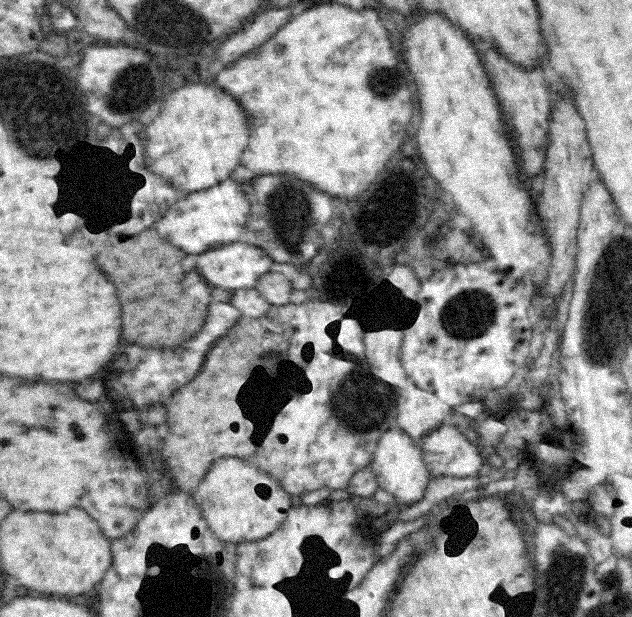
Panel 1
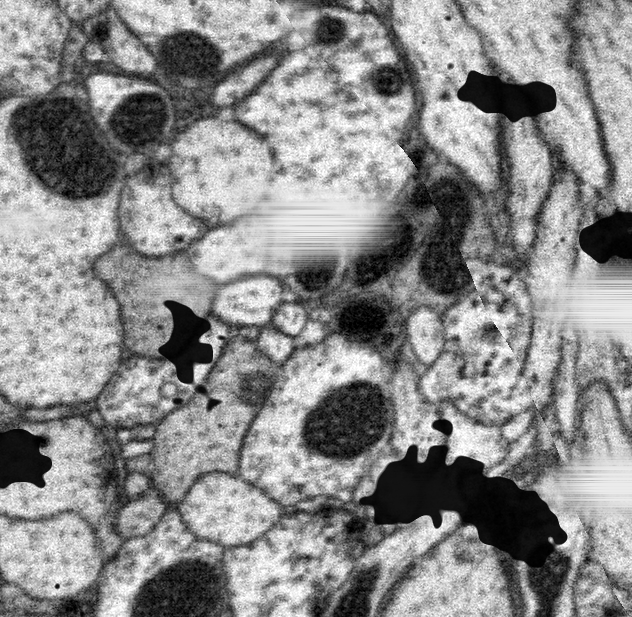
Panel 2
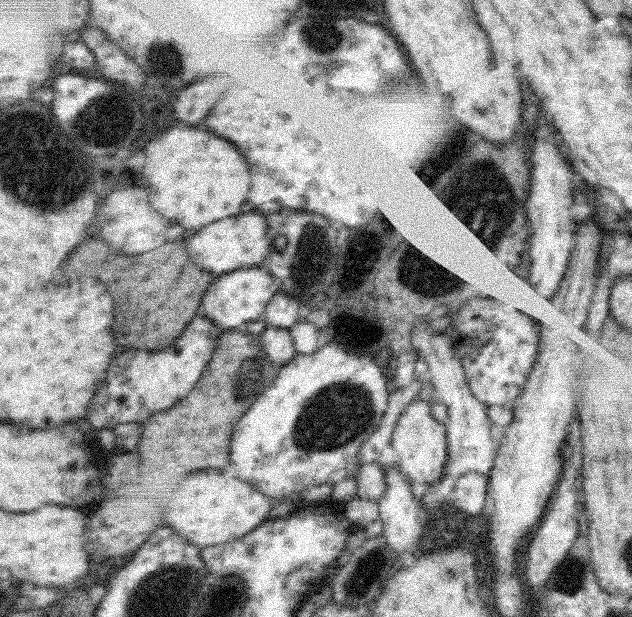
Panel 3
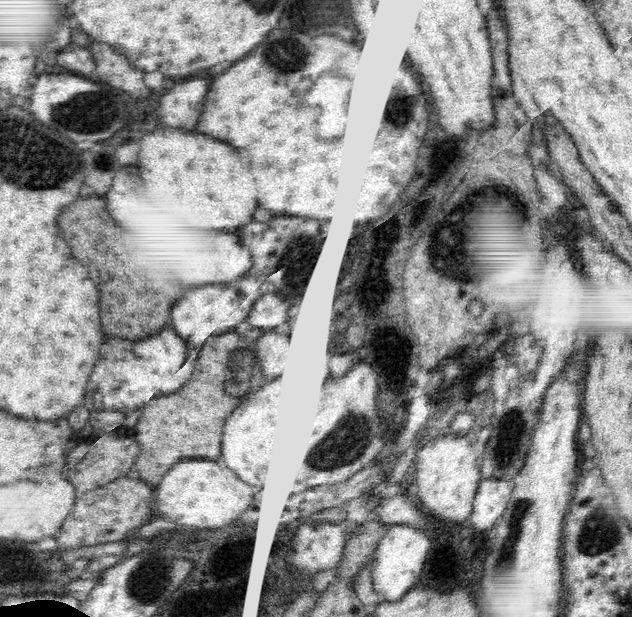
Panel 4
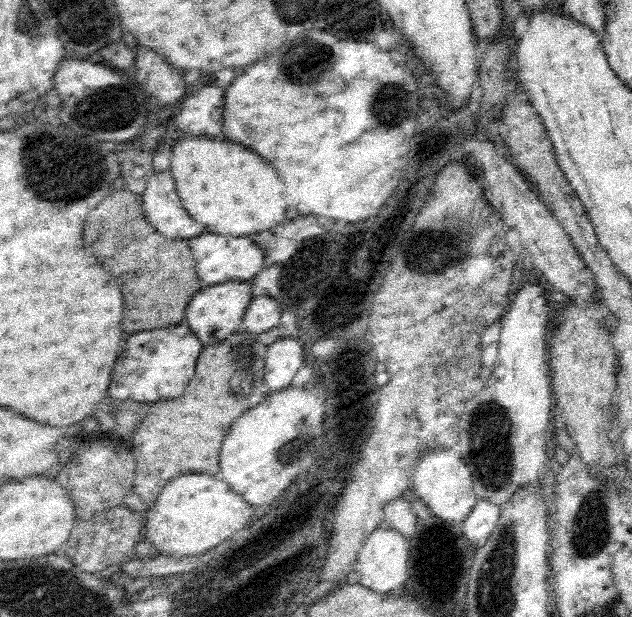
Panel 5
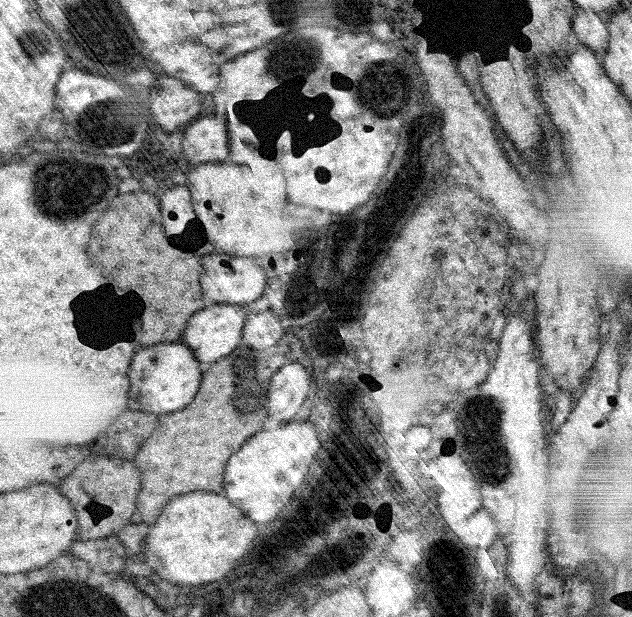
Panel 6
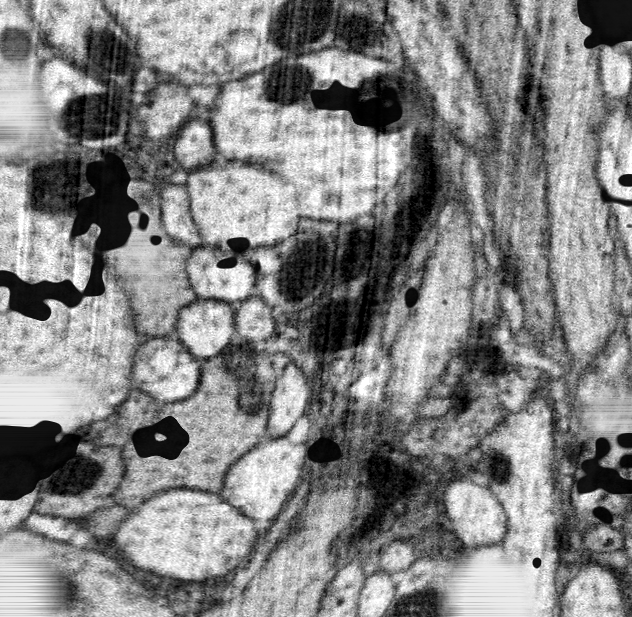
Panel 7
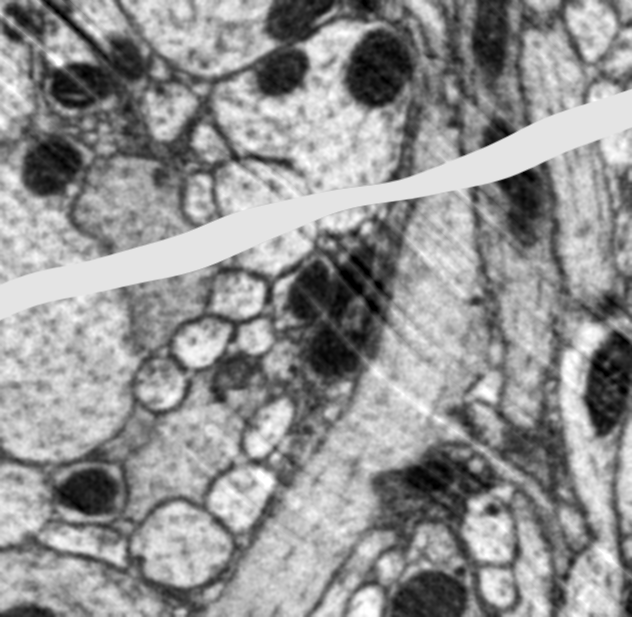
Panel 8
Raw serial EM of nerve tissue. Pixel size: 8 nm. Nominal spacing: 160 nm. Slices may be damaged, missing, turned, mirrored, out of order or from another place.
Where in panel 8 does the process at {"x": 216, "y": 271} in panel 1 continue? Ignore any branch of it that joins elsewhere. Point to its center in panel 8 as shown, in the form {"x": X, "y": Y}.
{"x": 200, "y": 345}

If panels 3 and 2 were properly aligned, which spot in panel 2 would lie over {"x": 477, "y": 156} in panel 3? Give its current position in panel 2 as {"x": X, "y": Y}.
{"x": 446, "y": 163}

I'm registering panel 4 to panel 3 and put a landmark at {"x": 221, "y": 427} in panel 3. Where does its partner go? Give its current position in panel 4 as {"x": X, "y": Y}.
{"x": 215, "y": 417}

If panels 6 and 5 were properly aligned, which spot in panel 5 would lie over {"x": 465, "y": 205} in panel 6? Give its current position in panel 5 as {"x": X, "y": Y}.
{"x": 472, "y": 218}

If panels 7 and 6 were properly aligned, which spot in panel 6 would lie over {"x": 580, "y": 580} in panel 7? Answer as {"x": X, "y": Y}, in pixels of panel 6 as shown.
{"x": 573, "y": 563}

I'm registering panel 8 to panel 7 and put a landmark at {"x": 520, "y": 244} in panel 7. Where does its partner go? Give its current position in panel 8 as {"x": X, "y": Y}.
{"x": 519, "y": 254}

